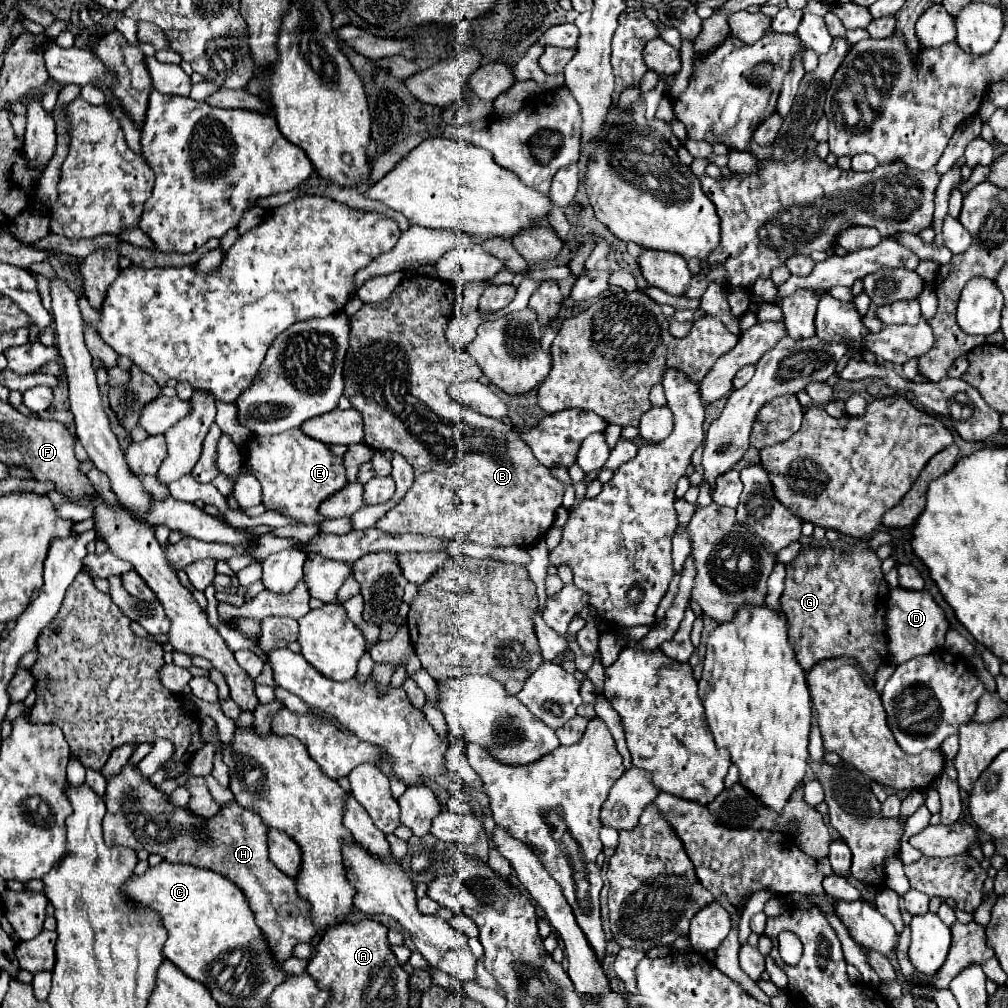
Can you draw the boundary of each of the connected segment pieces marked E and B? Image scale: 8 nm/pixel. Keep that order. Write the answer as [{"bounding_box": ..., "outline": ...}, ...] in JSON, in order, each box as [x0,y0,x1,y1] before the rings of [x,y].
[{"bounding_box":[246,429,346,523],"outline":[[[290,429],[274,437],[252,437],[248,441],[246,465],[262,485],[262,501],[268,509],[282,509],[284,515],[296,517],[300,523],[316,523],[324,517],[318,513],[318,501],[346,485],[342,457],[334,457],[328,445],[314,441],[302,429]]]},{"bounding_box":[344,275,566,547],"outline":[[[406,275],[386,301],[362,305],[360,311],[350,317],[350,347],[348,347],[348,353],[346,353],[346,359],[344,359],[344,397],[352,403],[352,407],[356,411],[362,413],[362,419],[364,419],[364,443],[370,445],[372,449],[392,449],[392,451],[404,455],[406,461],[414,467],[414,483],[408,489],[408,493],[384,517],[380,517],[374,527],[378,527],[384,533],[392,533],[392,535],[396,535],[396,533],[420,533],[420,535],[432,535],[432,537],[438,537],[438,539],[470,539],[474,543],[490,545],[490,547],[512,547],[512,545],[532,547],[552,527],[554,517],[556,517],[556,509],[562,503],[566,485],[560,483],[558,479],[554,479],[552,473],[544,465],[538,465],[538,461],[534,461],[534,455],[530,453],[530,449],[526,449],[526,445],[522,445],[522,441],[518,441],[518,437],[514,437],[514,427],[510,423],[484,417],[480,413],[474,413],[474,411],[458,405],[456,401],[450,401],[446,389],[454,381],[480,379],[482,371],[478,371],[478,365],[470,357],[470,353],[456,351],[448,343],[448,339],[444,335],[446,327],[448,327],[448,323],[450,323],[450,319],[454,315],[454,307],[450,303],[448,295],[446,295],[444,285],[446,283],[442,283],[436,277]]]}]

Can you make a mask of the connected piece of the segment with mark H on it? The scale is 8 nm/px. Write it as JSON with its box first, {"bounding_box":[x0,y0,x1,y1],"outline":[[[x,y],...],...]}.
{"bounding_box":[104,765,316,963],"outline":[[[124,765],[120,775],[114,775],[108,779],[104,801],[108,801],[108,809],[106,809],[108,813],[104,815],[104,841],[108,847],[122,845],[122,847],[130,847],[136,851],[144,849],[148,853],[160,855],[164,861],[188,863],[188,865],[212,869],[216,873],[222,873],[230,881],[234,881],[246,895],[246,901],[256,915],[256,925],[260,927],[266,939],[266,945],[276,961],[280,959],[282,963],[288,957],[292,957],[292,947],[296,943],[310,943],[314,939],[316,929],[310,921],[308,905],[306,901],[298,897],[294,889],[294,881],[286,877],[280,869],[276,869],[276,865],[268,859],[268,843],[266,843],[268,827],[262,823],[262,819],[256,813],[242,809],[236,801],[224,805],[222,811],[214,819],[202,819],[202,817],[188,813],[186,809],[174,809],[168,805],[168,797],[160,793],[154,785],[150,785],[148,779],[142,777],[138,769],[132,765]]]}

